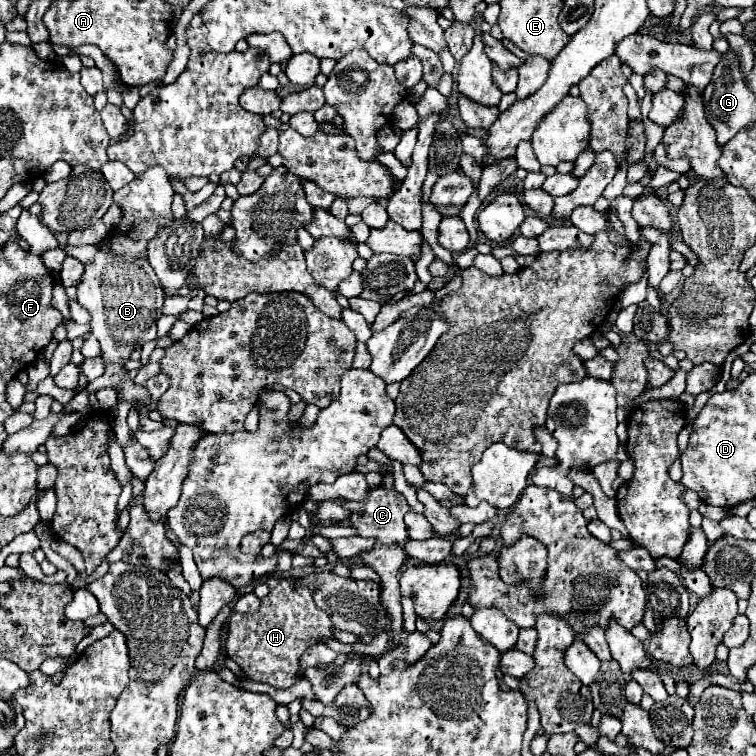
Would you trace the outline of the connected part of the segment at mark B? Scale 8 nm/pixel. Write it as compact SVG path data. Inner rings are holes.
M105 241L97 243L95 261L85 267L85 273L77 287L77 301L91 315L91 333L101 345L101 359L105 363L105 373L75 395L64 409L89 414L92 411L89 394L103 387L113 387L121 395L121 399L127 401L137 411L139 407L149 409L151 407L149 391L127 379L125 363L129 361L129 355L137 343L142 346L157 337L157 319L161 317L163 299L165 299L163 287L147 259L111 255L105 251L107 247L103 243Z

